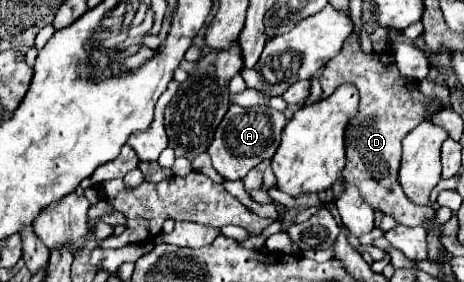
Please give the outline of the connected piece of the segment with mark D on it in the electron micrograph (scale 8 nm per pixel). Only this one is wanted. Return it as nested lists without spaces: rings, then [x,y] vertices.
[[[355,33],[343,43],[339,55],[325,65],[325,71],[321,75],[323,97],[333,93],[333,89],[345,81],[357,85],[361,93],[361,109],[359,117],[355,117],[355,121],[351,121],[351,125],[347,127],[347,165],[341,171],[343,179],[349,185],[355,185],[361,191],[365,203],[371,205],[375,211],[391,213],[397,223],[409,227],[421,225],[423,217],[431,217],[431,209],[411,203],[399,187],[397,177],[401,163],[401,141],[411,129],[415,129],[423,121],[427,107],[437,111],[443,109],[443,103],[429,101],[419,91],[417,81],[401,77],[399,69],[395,69],[393,51],[381,55],[365,55],[359,49],[359,37]]]

